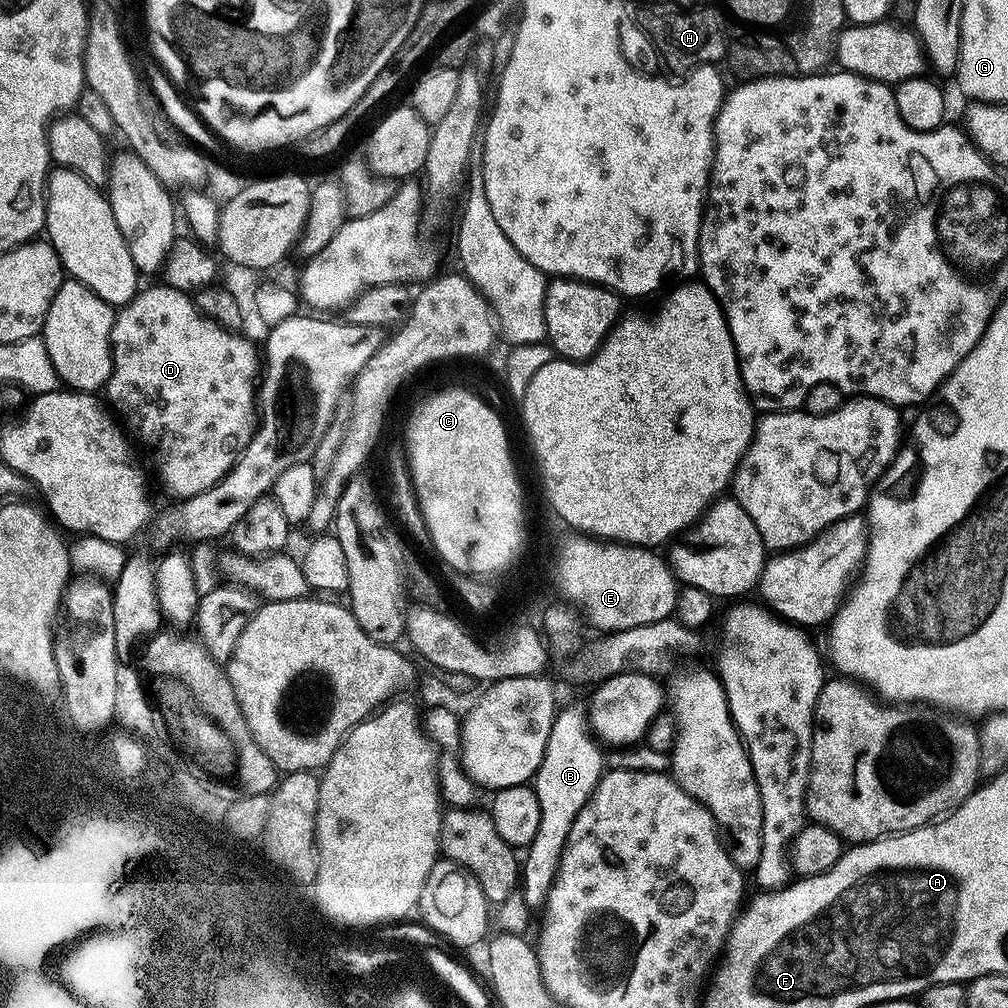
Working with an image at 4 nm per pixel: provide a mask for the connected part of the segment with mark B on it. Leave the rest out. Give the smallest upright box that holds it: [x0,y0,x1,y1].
[522,707,606,910]

